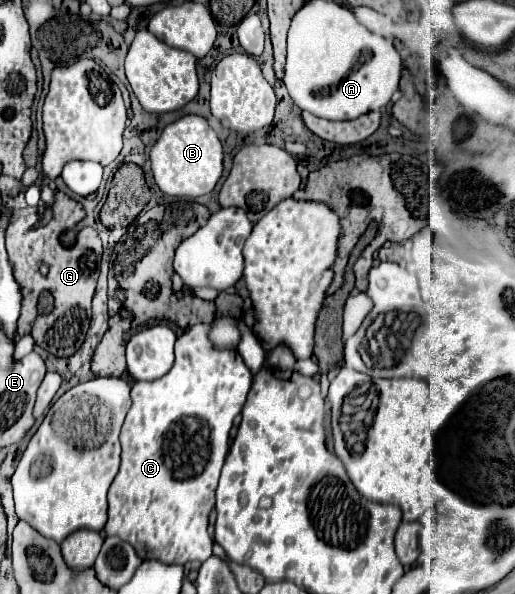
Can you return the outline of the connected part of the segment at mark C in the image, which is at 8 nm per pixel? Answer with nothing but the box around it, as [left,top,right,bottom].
[105,324,253,564]

